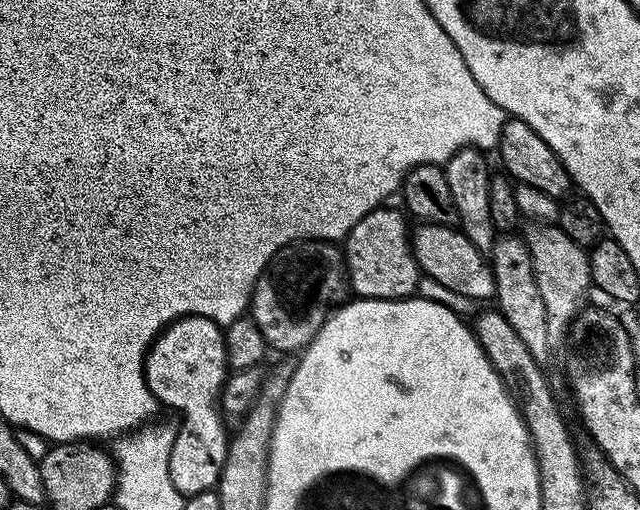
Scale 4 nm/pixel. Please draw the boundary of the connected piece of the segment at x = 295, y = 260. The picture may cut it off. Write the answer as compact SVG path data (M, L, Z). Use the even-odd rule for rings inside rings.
M304 240L275 253L251 293L249 316L261 328L268 347L279 352L302 351L318 336L334 304L348 301L349 287L343 251L334 242Z

